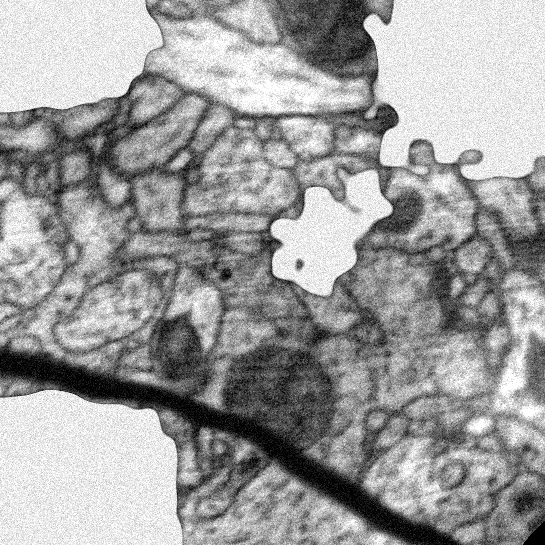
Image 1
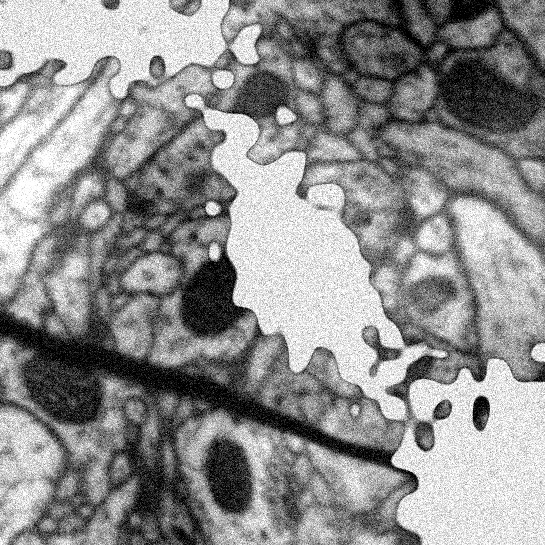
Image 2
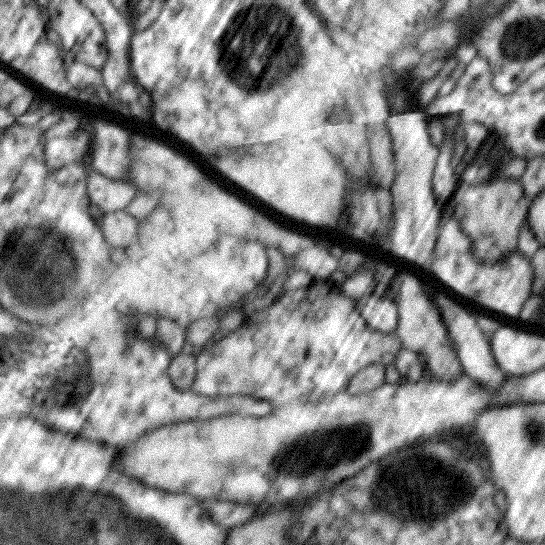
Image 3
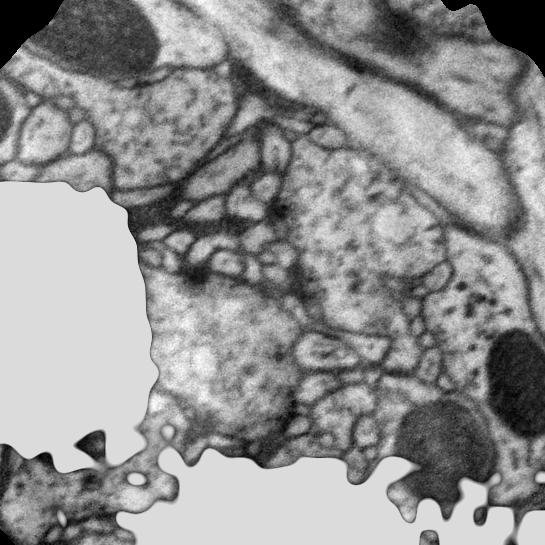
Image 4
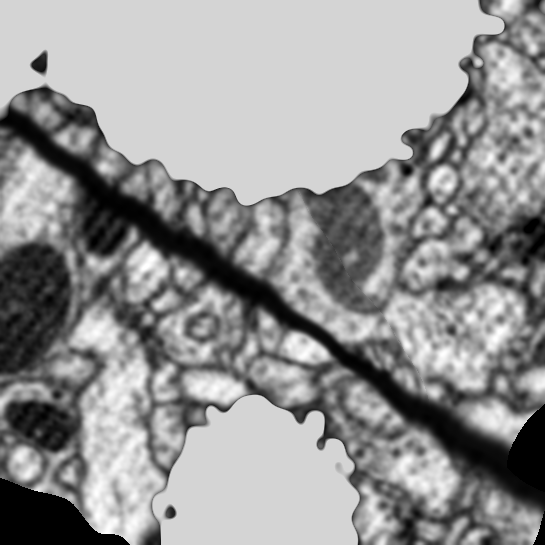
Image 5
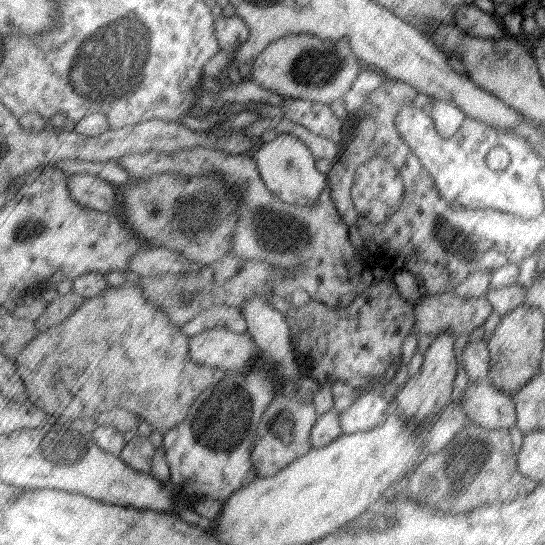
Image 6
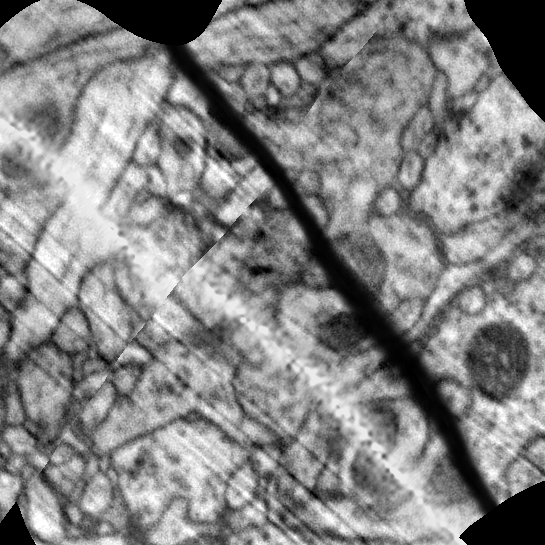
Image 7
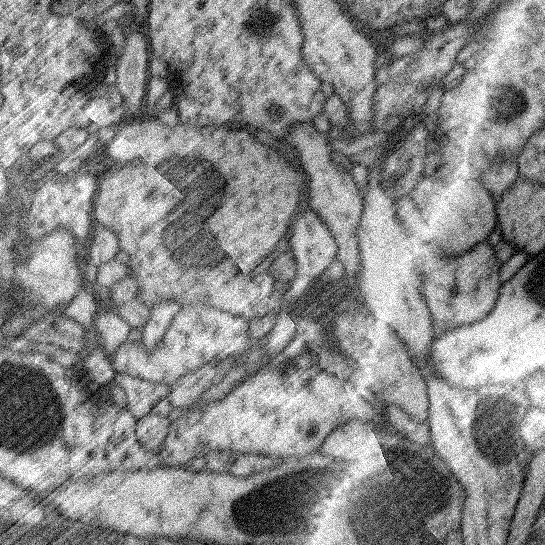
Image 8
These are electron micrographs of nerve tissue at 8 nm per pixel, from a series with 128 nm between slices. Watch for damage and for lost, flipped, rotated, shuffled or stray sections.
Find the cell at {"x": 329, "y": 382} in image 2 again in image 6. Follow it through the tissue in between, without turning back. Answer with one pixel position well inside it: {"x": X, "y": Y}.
{"x": 220, "y": 349}

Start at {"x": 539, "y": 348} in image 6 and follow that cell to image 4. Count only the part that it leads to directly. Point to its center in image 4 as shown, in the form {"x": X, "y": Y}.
{"x": 44, "y": 132}

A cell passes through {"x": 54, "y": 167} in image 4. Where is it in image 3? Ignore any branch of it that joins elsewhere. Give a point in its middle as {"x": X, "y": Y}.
{"x": 494, "y": 215}

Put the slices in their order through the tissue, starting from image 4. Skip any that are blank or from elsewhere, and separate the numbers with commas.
4, 3, 8, 5, 1, 7, 6, 2

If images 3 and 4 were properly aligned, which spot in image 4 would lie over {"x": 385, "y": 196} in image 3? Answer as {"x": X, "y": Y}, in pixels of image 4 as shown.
{"x": 149, "y": 260}

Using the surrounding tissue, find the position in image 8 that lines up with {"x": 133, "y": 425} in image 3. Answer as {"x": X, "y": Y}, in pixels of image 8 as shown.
{"x": 113, "y": 470}

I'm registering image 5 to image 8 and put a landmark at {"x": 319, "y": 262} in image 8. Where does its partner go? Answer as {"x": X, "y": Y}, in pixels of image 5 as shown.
{"x": 280, "y": 332}

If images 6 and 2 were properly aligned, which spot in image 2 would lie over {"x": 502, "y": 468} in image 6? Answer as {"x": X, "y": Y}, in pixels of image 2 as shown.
{"x": 480, "y": 62}

